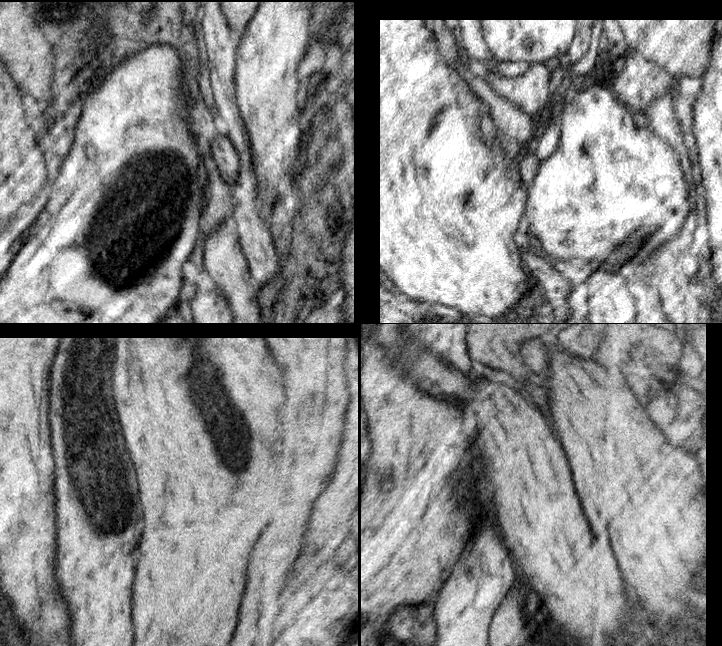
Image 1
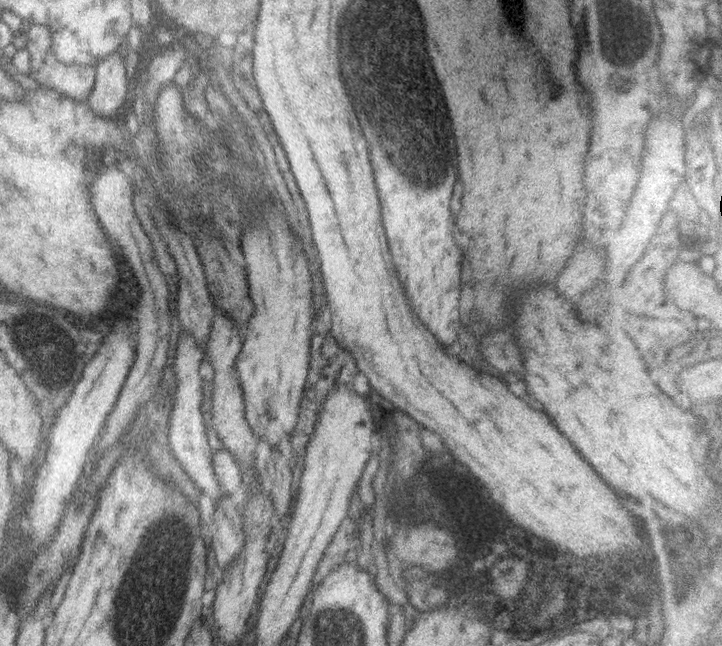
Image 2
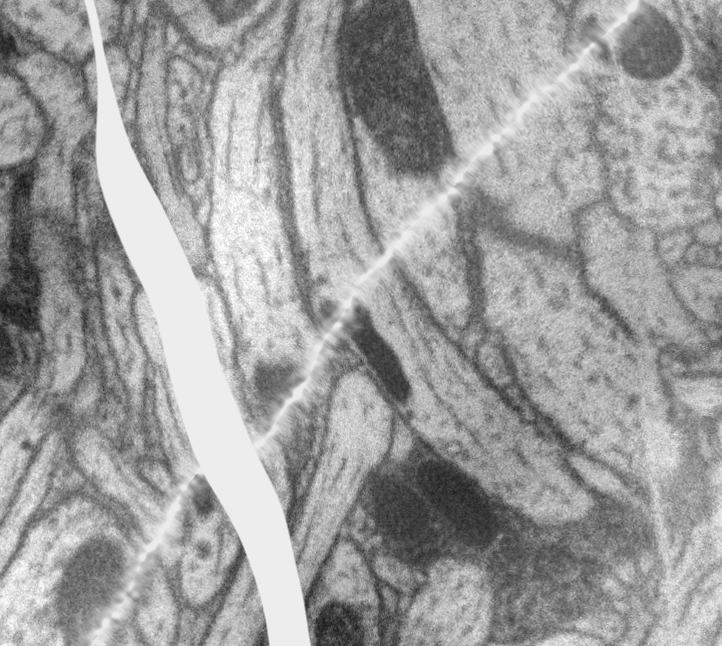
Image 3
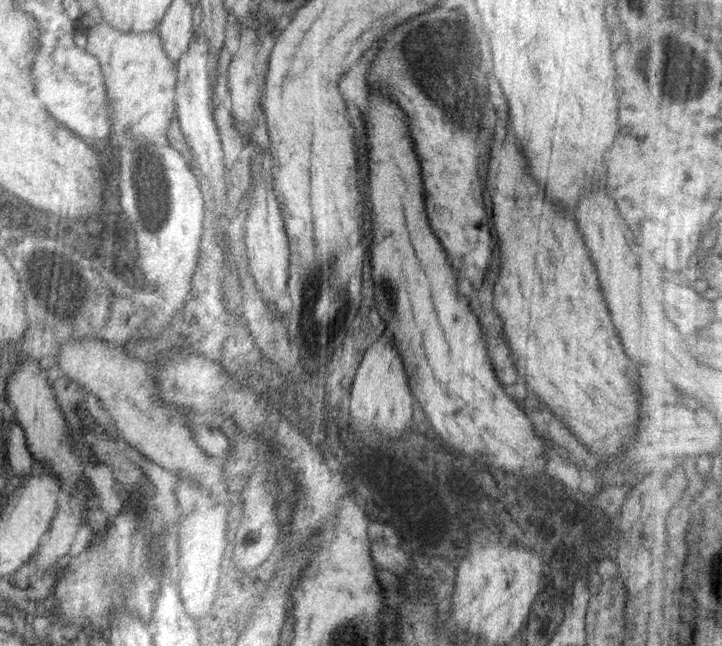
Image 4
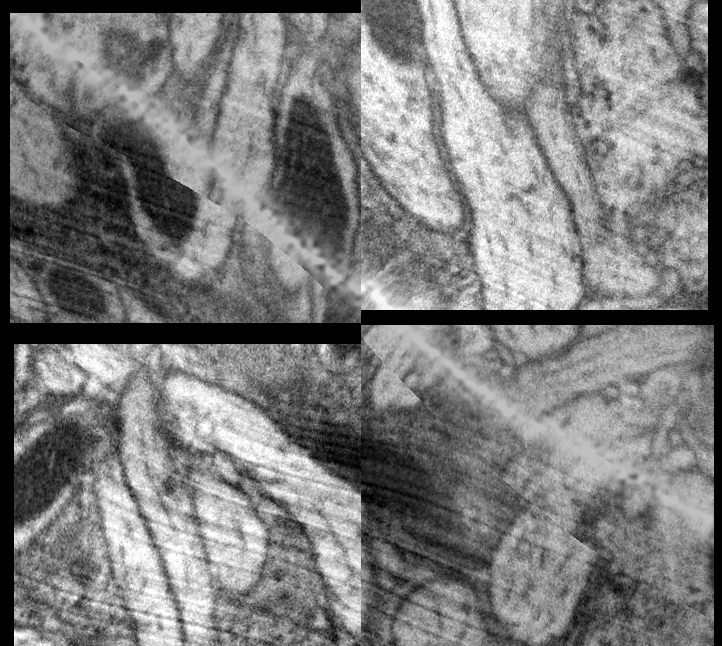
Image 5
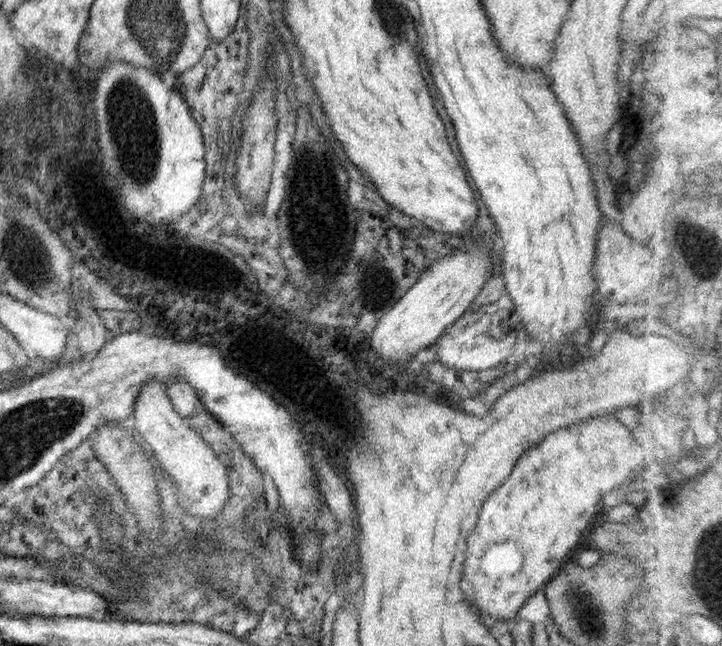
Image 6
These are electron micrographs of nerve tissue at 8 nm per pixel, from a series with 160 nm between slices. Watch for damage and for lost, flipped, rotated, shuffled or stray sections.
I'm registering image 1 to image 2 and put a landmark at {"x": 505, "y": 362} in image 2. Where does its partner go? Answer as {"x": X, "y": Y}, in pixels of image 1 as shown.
{"x": 512, "y": 358}

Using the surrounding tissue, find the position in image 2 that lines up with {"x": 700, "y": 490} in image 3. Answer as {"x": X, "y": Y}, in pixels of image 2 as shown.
{"x": 684, "y": 476}

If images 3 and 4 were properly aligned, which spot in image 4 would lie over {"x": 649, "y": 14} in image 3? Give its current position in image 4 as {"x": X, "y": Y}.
{"x": 691, "y": 46}

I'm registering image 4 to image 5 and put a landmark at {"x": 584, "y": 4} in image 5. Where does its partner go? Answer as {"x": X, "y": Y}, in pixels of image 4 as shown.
{"x": 625, "y": 47}

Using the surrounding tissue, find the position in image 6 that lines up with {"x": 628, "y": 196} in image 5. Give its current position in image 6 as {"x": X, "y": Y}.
{"x": 670, "y": 212}

